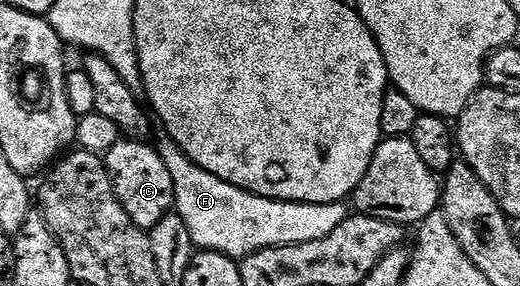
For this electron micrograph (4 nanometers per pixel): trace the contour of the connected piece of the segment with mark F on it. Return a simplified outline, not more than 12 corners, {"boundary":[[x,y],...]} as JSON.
{"boundary":[[169,137],[176,214],[195,248],[241,261],[320,241],[345,202],[265,199],[200,169]]}

